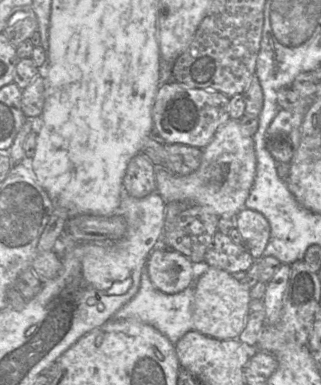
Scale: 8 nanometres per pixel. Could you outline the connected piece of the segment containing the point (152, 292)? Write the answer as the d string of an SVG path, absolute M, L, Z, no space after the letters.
M144 268L138 292L111 319L137 319L156 328L175 345L182 336L193 330L193 300L194 285L187 287L179 293L163 293L152 284L149 274Z

